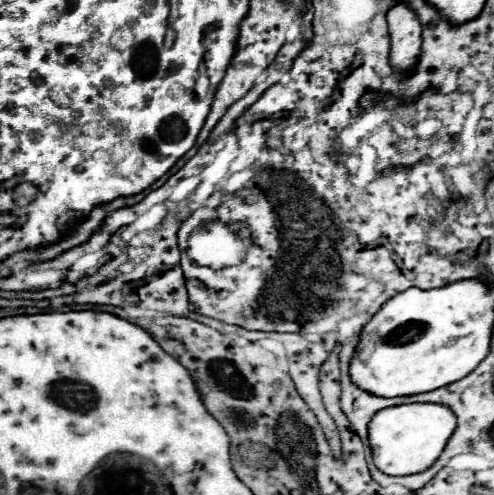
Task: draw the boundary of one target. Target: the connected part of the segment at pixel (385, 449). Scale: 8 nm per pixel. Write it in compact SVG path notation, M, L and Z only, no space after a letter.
M411 403L381 409L369 423L369 445L375 465L385 475L413 475L429 469L457 427L457 417L449 407L437 403Z

